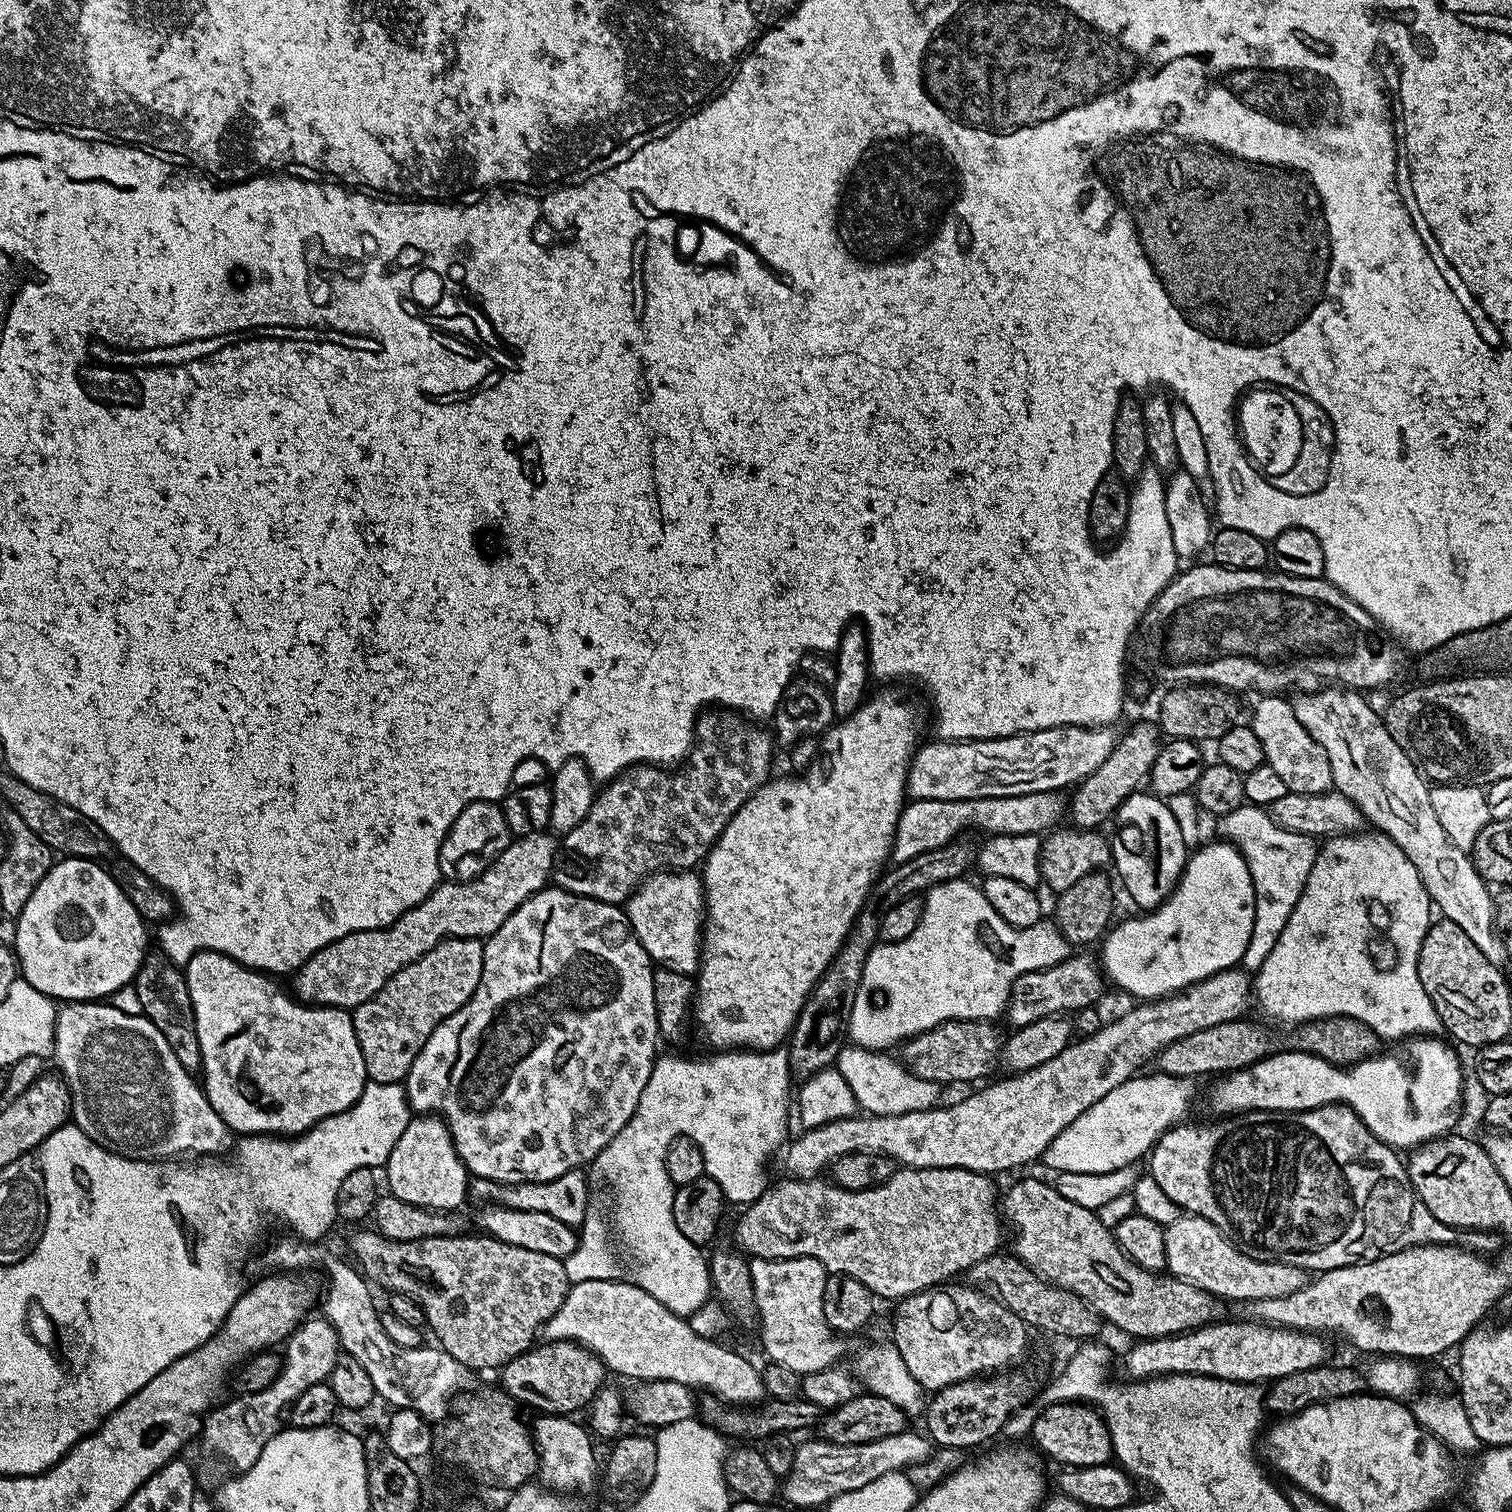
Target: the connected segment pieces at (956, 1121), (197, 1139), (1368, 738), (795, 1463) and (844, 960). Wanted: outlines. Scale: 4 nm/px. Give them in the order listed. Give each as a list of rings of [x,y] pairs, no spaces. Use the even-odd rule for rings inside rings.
[[[1233,970],[1231,972],[1223,972],[1217,976],[1212,976],[1209,980],[1204,980],[1200,984],[1194,984],[1187,988],[1185,992],[1178,992],[1174,996],[1169,996],[1163,1000],[1154,1000],[1151,1002],[1141,1003],[1140,1008],[1136,1008],[1133,1012],[1125,1014],[1121,1020],[1116,1020],[1113,1024],[1108,1024],[1101,1027],[1092,1035],[1077,1039],[1072,1042],[1067,1050],[1062,1054],[1058,1054],[1058,1058],[1054,1058],[1050,1062],[1046,1062],[1046,1066],[1038,1066],[1029,1072],[1021,1072],[1013,1075],[1012,1080],[1000,1080],[997,1084],[989,1086],[985,1092],[980,1092],[977,1096],[972,1096],[969,1100],[964,1100],[961,1104],[956,1104],[953,1108],[944,1108],[944,1106],[937,1106],[931,1112],[919,1112],[918,1114],[906,1114],[905,1116],[874,1116],[871,1118],[853,1118],[851,1120],[839,1120],[833,1124],[827,1124],[821,1128],[814,1128],[805,1131],[804,1137],[801,1140],[793,1139],[787,1145],[784,1156],[784,1168],[788,1171],[787,1175],[792,1178],[816,1178],[821,1175],[820,1172],[824,1167],[826,1169],[836,1163],[837,1160],[844,1156],[854,1155],[856,1152],[872,1153],[874,1155],[887,1156],[897,1165],[906,1168],[961,1168],[962,1170],[970,1170],[971,1172],[983,1172],[985,1174],[997,1174],[996,1172],[1012,1172],[1015,1168],[1024,1168],[1027,1164],[1032,1164],[1037,1159],[1038,1161],[1043,1157],[1045,1151],[1054,1142],[1054,1138],[1058,1138],[1058,1134],[1062,1134],[1062,1130],[1069,1128],[1074,1122],[1078,1122],[1078,1118],[1082,1118],[1094,1106],[1098,1106],[1098,1102],[1102,1102],[1102,1098],[1106,1098],[1106,1094],[1110,1094],[1114,1090],[1118,1090],[1118,1086],[1122,1086],[1126,1082],[1136,1079],[1140,1068],[1143,1064],[1148,1064],[1157,1059],[1161,1052],[1166,1051],[1170,1046],[1174,1046],[1174,1042],[1182,1042],[1184,1038],[1190,1038],[1190,1034],[1202,1034],[1202,1030],[1214,1030],[1214,1026],[1222,1026],[1226,1022],[1234,1022],[1241,1019],[1245,1015],[1243,1013],[1248,1008],[1248,1003],[1251,1005],[1254,1000],[1254,980],[1247,971]]]
[[[72,1002],[61,1007],[56,1021],[54,1061],[72,1096],[75,1127],[127,1160],[175,1161],[193,1152],[196,1158],[215,1157],[228,1144],[230,1130],[208,1101],[208,1094],[178,1060],[166,1035],[143,1014],[131,1016],[108,1002]]]
[[[1343,687],[1326,688],[1322,692],[1301,695],[1295,701],[1296,717],[1307,728],[1316,742],[1327,752],[1334,772],[1335,791],[1350,799],[1363,813],[1367,823],[1391,839],[1416,866],[1421,880],[1429,892],[1433,905],[1445,919],[1462,928],[1476,943],[1480,951],[1490,958],[1490,962],[1503,965],[1510,953],[1504,937],[1497,931],[1494,892],[1483,880],[1476,868],[1473,857],[1457,848],[1446,831],[1432,805],[1431,785],[1419,774],[1415,759],[1404,748],[1398,746],[1388,730],[1385,719],[1372,708],[1355,689]]]
[[[914,1430],[898,1434],[894,1438],[882,1438],[873,1444],[862,1446],[838,1446],[815,1438],[804,1444],[791,1457],[792,1472],[783,1481],[782,1496],[796,1508],[820,1508],[832,1500],[865,1489],[878,1478],[895,1472],[907,1473],[915,1464],[924,1464],[934,1453],[934,1445],[927,1435],[918,1436]]]
[[[960,838],[955,843],[942,849],[930,850],[910,859],[905,864],[889,867],[877,880],[868,898],[867,907],[854,922],[841,952],[834,958],[828,972],[821,977],[814,995],[804,1006],[799,1021],[791,1034],[787,1045],[791,1071],[800,1078],[817,1076],[833,1067],[840,1059],[840,1053],[846,1047],[845,1036],[849,1031],[854,1002],[858,998],[860,983],[866,970],[866,962],[870,954],[881,943],[880,922],[881,914],[889,912],[904,900],[927,894],[940,884],[949,884],[951,880],[967,877],[968,871],[974,868],[978,860],[977,845],[967,844],[967,839]],[[877,912],[877,913],[876,913]],[[844,1036],[844,1040],[843,1040]]]

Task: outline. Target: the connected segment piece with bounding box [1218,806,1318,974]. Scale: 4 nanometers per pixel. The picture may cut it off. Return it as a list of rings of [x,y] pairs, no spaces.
[[[1245,806],[1218,820],[1219,835],[1235,844],[1244,855],[1256,887],[1254,934],[1250,934],[1250,946],[1243,963],[1243,967],[1252,974],[1259,973],[1274,946],[1278,946],[1278,938],[1282,938],[1282,930],[1286,930],[1286,922],[1290,922],[1290,914],[1294,914],[1306,890],[1306,882],[1310,882],[1318,855],[1318,844],[1313,837],[1284,829],[1273,819],[1271,811],[1264,809],[1263,812],[1260,808],[1263,807]]]

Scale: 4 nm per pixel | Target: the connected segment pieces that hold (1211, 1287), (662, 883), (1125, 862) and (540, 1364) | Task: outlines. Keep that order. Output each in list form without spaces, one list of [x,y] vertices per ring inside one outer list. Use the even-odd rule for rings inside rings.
[[[1195,1214],[1185,1215],[1178,1222],[1167,1225],[1164,1234],[1164,1258],[1166,1268],[1171,1275],[1178,1280],[1185,1280],[1202,1291],[1208,1292],[1216,1299],[1232,1302],[1246,1302],[1253,1304],[1258,1301],[1273,1301],[1274,1298],[1286,1298],[1295,1292],[1296,1270],[1288,1264],[1260,1263],[1246,1254],[1242,1254],[1239,1248],[1224,1235],[1222,1230],[1218,1230],[1216,1224],[1206,1222],[1202,1217]]]
[[[665,870],[645,879],[633,892],[626,905],[628,923],[657,965],[678,974],[695,977],[700,970],[702,933],[706,928],[706,893],[703,879],[692,870]]]
[[[1155,794],[1144,795],[1131,796],[1120,808],[1118,821],[1124,829],[1120,832],[1120,841],[1112,844],[1112,858],[1129,898],[1144,908],[1140,910],[1155,910],[1172,895],[1174,886],[1184,877],[1190,851],[1169,805]]]
[[[553,1342],[537,1345],[531,1352],[526,1352],[518,1358],[504,1365],[500,1370],[502,1375],[501,1388],[513,1401],[522,1403],[540,1410],[545,1415],[574,1416],[582,1408],[587,1409],[596,1399],[605,1385],[604,1378],[608,1375],[608,1369],[600,1358],[588,1353],[583,1347],[574,1342]]]

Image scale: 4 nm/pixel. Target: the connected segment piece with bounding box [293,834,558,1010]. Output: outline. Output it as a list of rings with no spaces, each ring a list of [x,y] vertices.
[[[555,835],[526,836],[512,843],[509,843],[493,859],[497,860],[488,869],[485,867],[479,873],[481,876],[477,880],[465,879],[463,882],[441,883],[417,908],[402,914],[402,918],[398,918],[398,922],[394,922],[389,928],[350,934],[334,942],[329,948],[324,948],[318,954],[312,955],[293,977],[295,979],[293,991],[297,993],[301,1003],[310,1004],[313,1007],[355,1010],[366,1002],[370,1002],[370,998],[377,996],[399,972],[406,970],[406,966],[418,962],[445,940],[487,941],[488,937],[502,930],[502,926],[524,906],[530,897],[536,896],[549,887],[558,867],[558,840]]]

